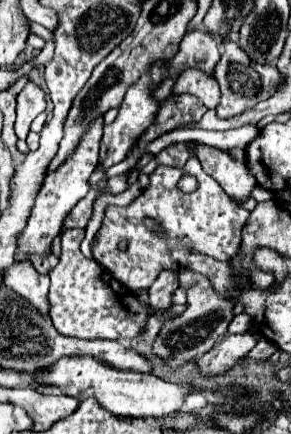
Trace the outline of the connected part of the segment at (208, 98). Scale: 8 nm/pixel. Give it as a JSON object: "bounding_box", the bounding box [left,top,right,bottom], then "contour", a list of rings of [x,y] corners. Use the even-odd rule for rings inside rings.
{"bounding_box":[174,71,220,109],"contour":[[[186,71],[186,75],[182,75],[176,81],[174,93],[176,95],[190,93],[190,95],[198,97],[208,109],[214,109],[220,99],[218,83],[214,79],[210,79],[210,75],[202,75],[202,71]]]}

